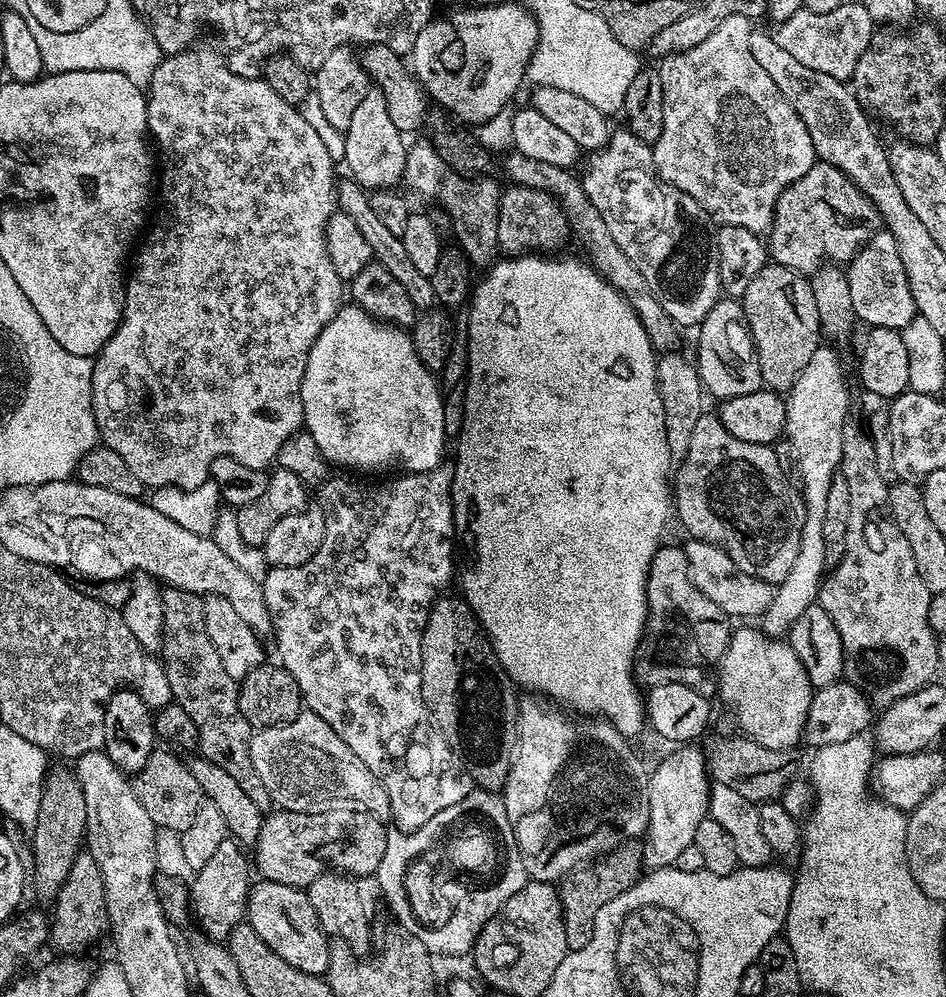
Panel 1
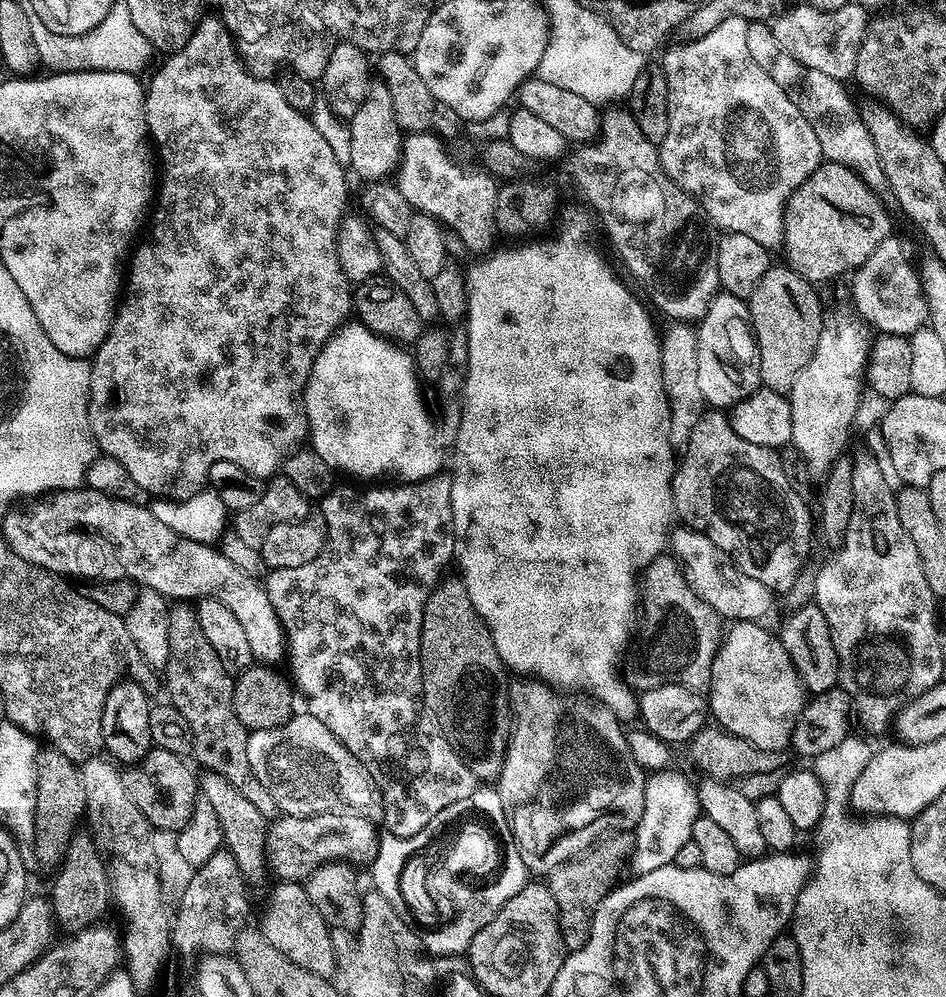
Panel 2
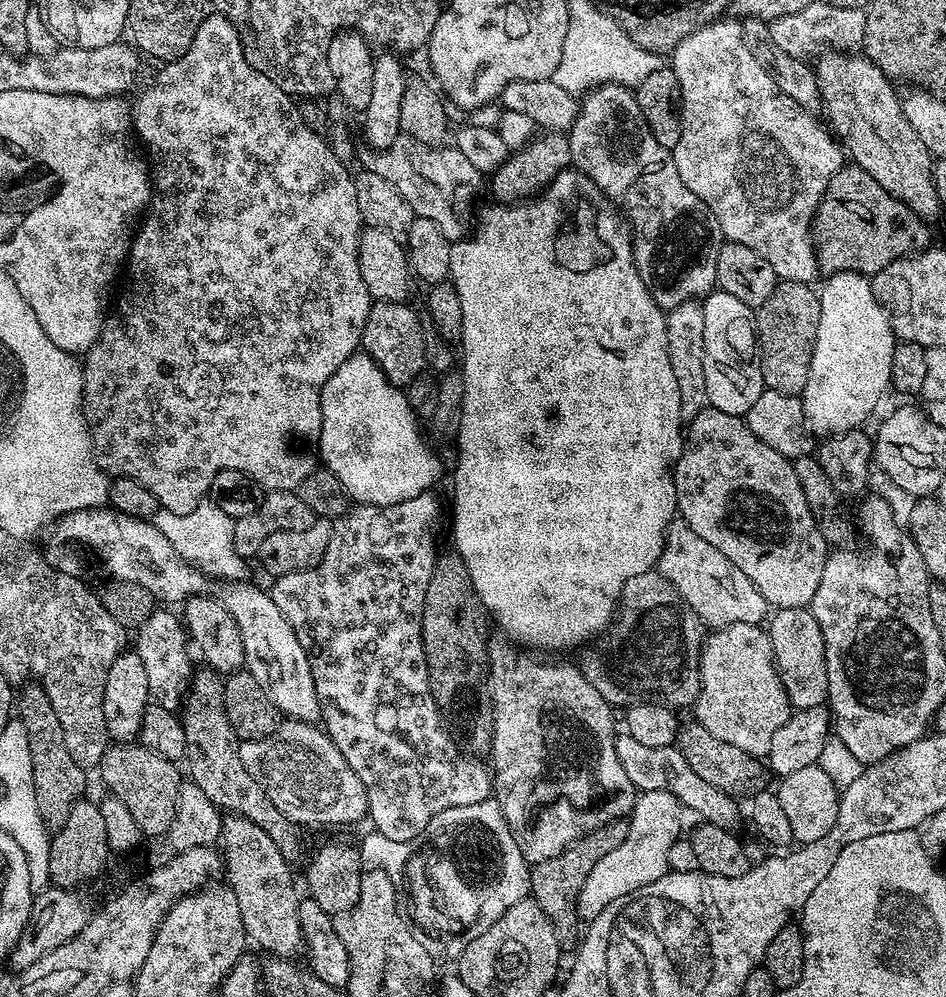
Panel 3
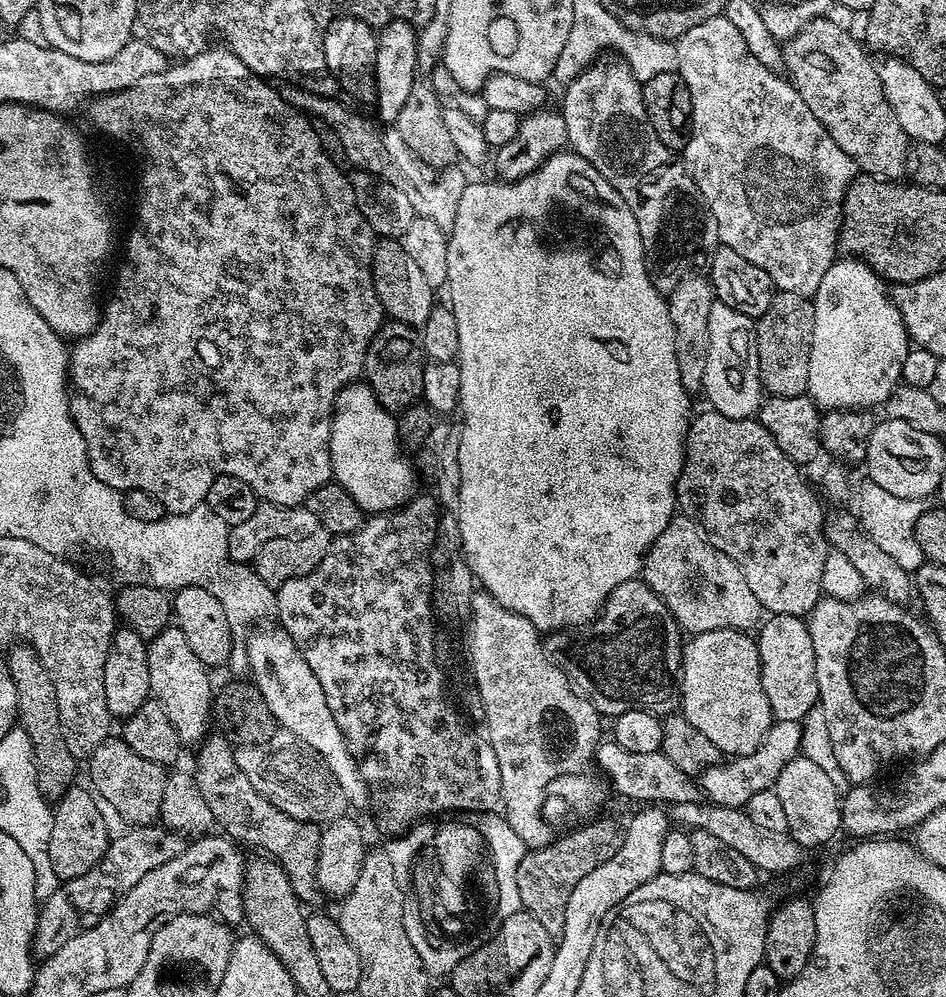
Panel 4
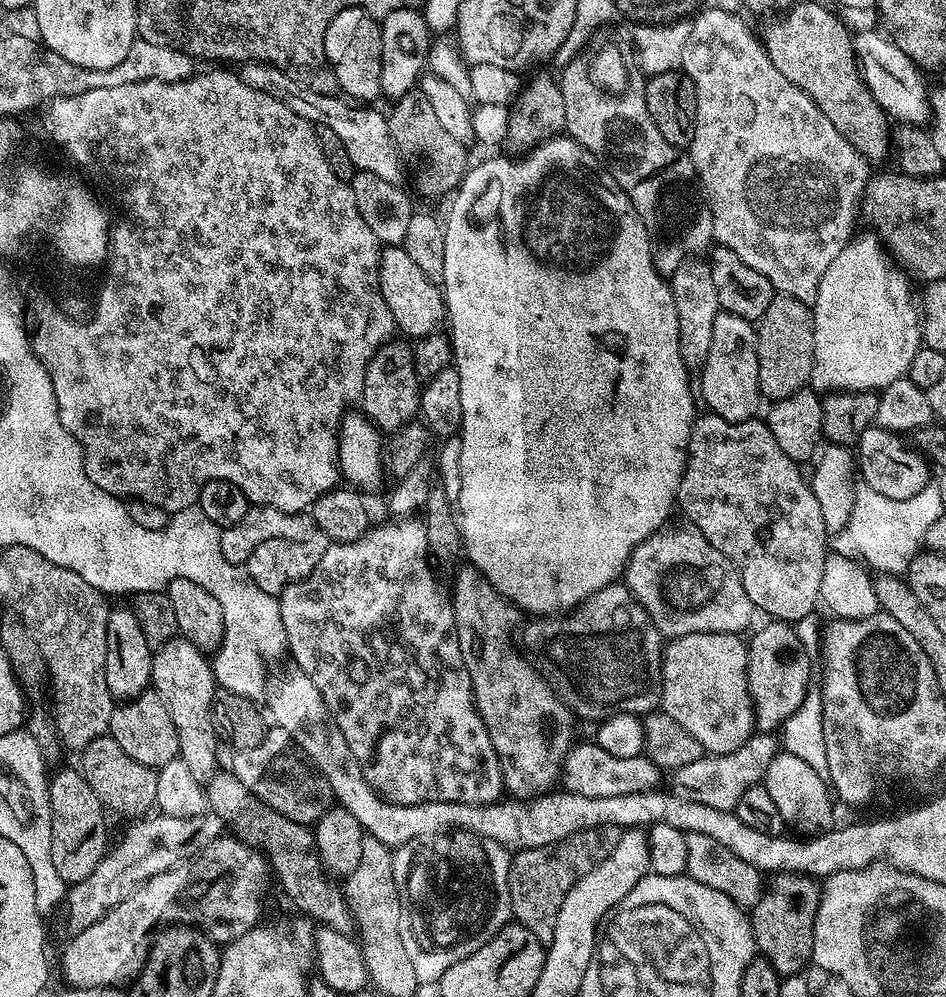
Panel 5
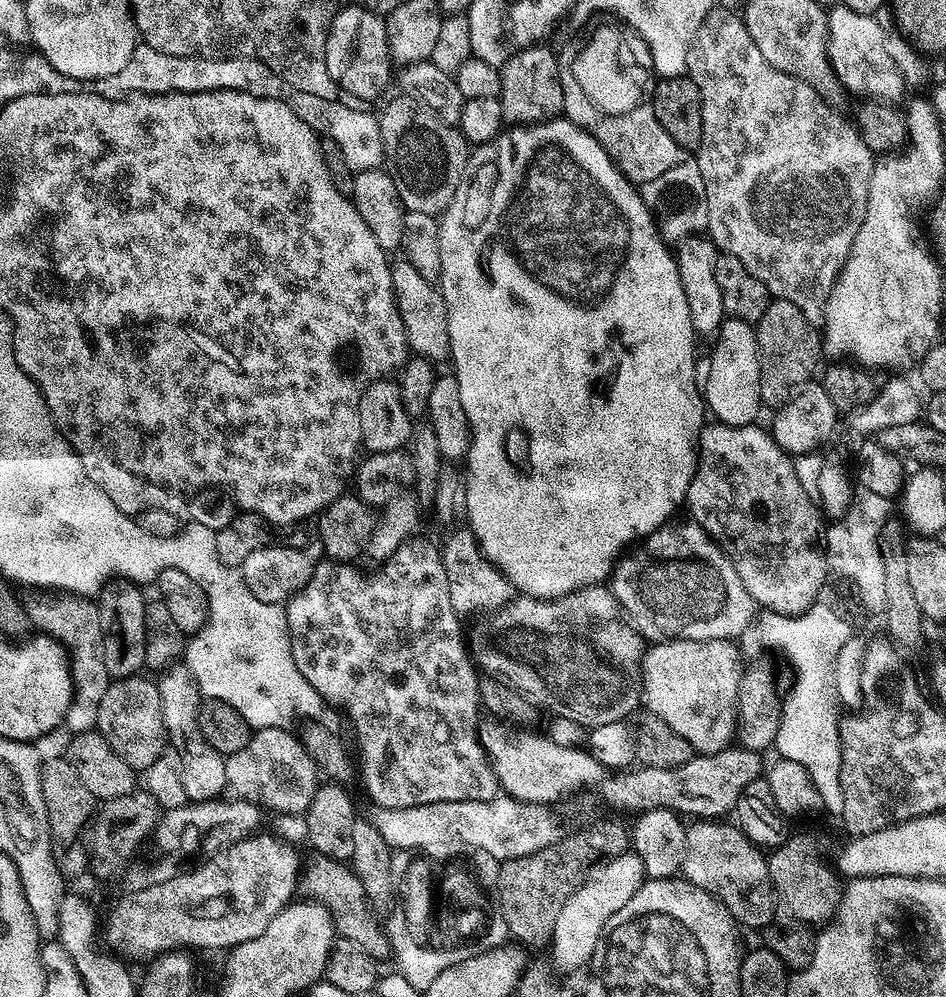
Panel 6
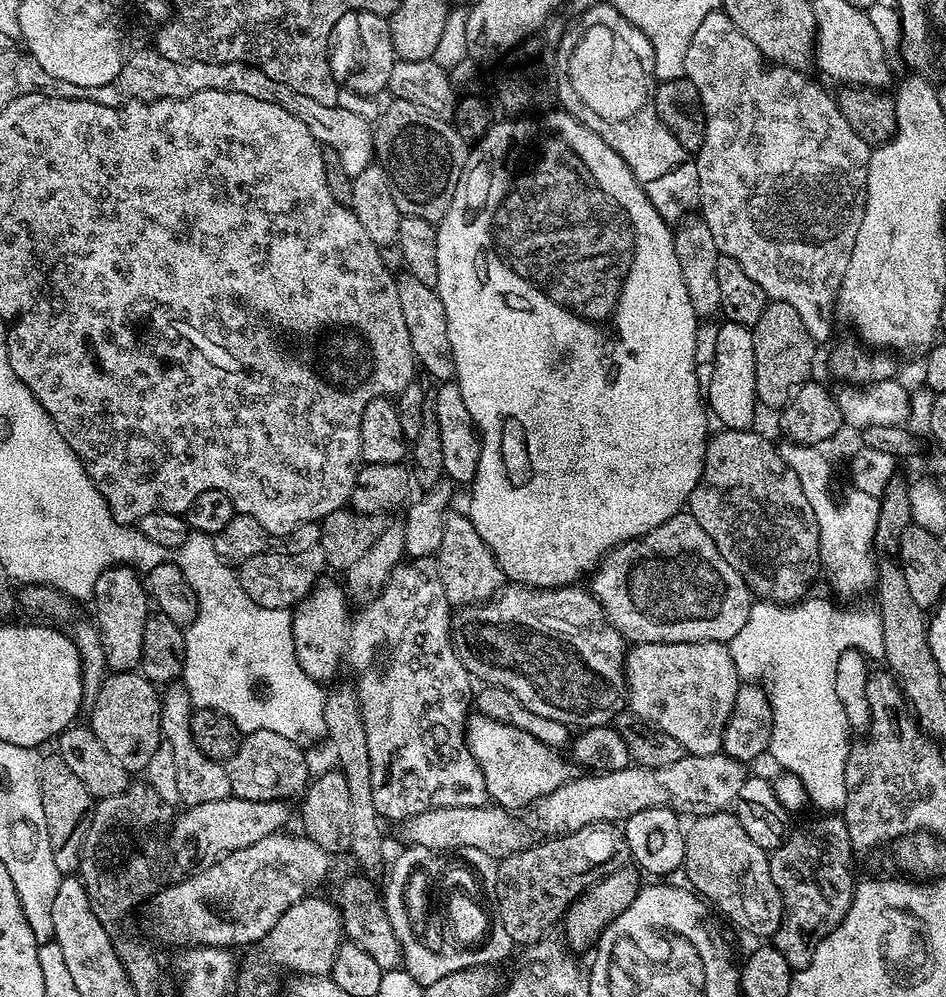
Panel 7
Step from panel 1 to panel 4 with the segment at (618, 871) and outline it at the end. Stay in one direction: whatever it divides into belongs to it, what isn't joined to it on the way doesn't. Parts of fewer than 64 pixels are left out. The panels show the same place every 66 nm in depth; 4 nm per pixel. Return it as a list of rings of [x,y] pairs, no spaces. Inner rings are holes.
[[[592,818],[581,828],[568,832],[565,836],[557,835],[551,844],[544,848],[528,850],[518,865],[518,895],[520,907],[529,912],[538,922],[542,922],[546,934],[554,938],[562,934],[562,926],[566,924],[566,902],[570,902],[570,894],[590,870],[598,870],[602,862],[614,858],[618,854],[618,846],[624,841],[625,825],[616,820],[600,820]]]

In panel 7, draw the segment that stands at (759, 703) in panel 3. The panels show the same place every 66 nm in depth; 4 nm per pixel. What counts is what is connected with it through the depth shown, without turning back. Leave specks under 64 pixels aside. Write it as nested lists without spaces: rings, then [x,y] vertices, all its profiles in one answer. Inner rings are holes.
[[[703,640],[700,644],[642,644],[637,643],[636,648],[627,653],[626,656],[626,683],[628,685],[628,703],[631,715],[635,719],[643,720],[652,728],[657,728],[660,732],[670,734],[670,738],[682,742],[685,753],[690,756],[714,756],[721,751],[724,743],[724,727],[728,725],[728,719],[732,713],[732,707],[736,701],[736,695],[742,683],[740,676],[736,673],[736,667],[732,661],[732,649],[727,643],[718,641]]]

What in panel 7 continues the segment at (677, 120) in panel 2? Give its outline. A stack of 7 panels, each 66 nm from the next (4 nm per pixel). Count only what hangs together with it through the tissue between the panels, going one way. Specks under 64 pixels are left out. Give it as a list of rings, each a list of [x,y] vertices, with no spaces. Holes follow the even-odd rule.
[[[717,10],[706,14],[702,18],[702,26],[694,30],[694,38],[690,38],[690,50],[686,50],[686,66],[684,75],[694,86],[698,86],[698,94],[702,98],[704,117],[706,118],[706,138],[702,142],[700,151],[695,153],[694,159],[698,166],[698,182],[700,183],[700,203],[698,212],[706,222],[710,234],[714,234],[714,242],[718,246],[721,256],[734,258],[742,270],[767,294],[769,301],[786,302],[798,310],[802,322],[806,322],[806,330],[810,330],[810,338],[817,345],[824,346],[832,336],[832,316],[836,303],[836,293],[840,291],[840,283],[846,274],[846,266],[850,266],[850,254],[854,250],[854,238],[858,238],[858,226],[862,226],[862,214],[866,206],[866,174],[868,173],[868,158],[870,146],[850,130],[850,122],[842,118],[840,107],[836,105],[833,93],[827,92],[820,84],[815,84],[810,77],[804,76],[803,71],[786,68],[782,64],[774,64],[764,59],[764,56],[730,22],[724,11]]]

